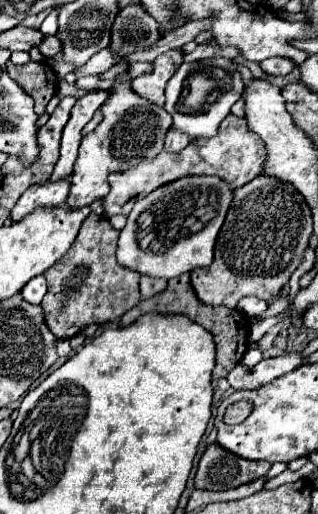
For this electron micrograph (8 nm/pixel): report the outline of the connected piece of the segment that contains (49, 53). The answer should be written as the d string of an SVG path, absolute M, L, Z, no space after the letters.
M44 36L44 40L40 42L38 48L40 48L44 58L52 58L52 56L56 56L60 52L60 42L58 42L56 36Z

